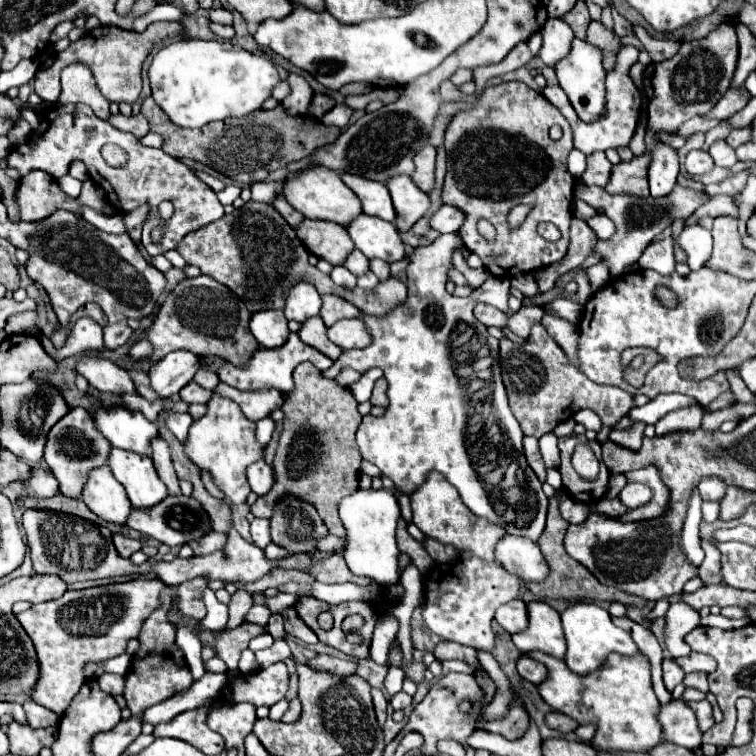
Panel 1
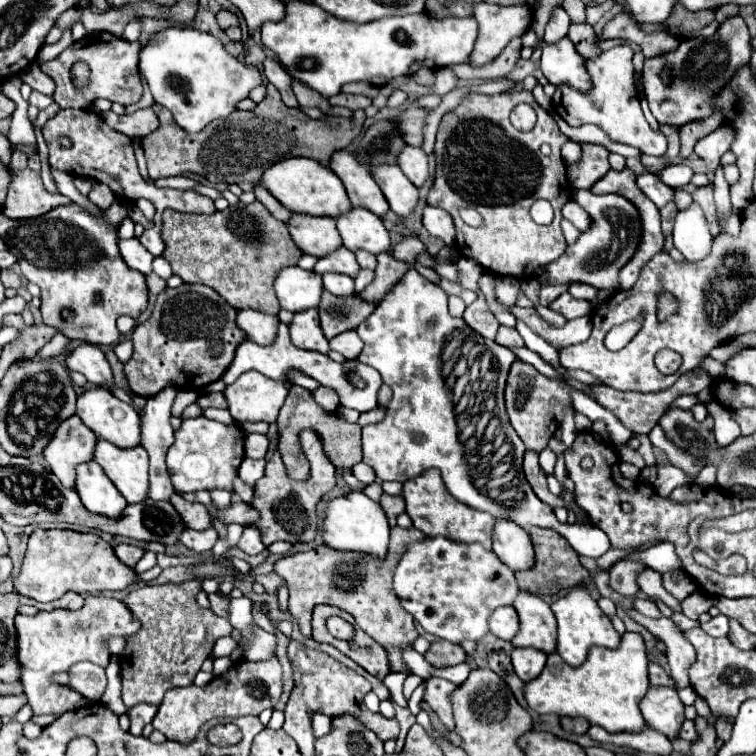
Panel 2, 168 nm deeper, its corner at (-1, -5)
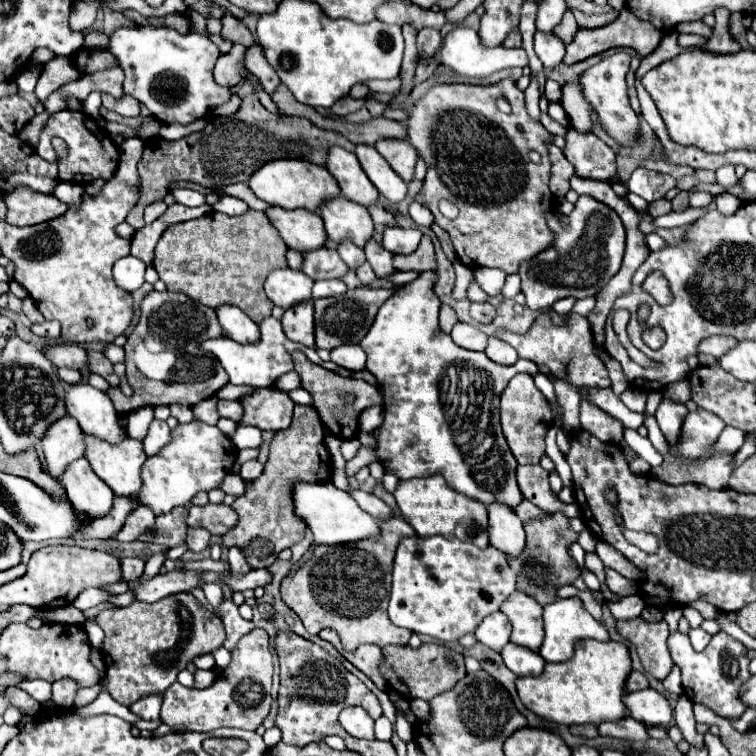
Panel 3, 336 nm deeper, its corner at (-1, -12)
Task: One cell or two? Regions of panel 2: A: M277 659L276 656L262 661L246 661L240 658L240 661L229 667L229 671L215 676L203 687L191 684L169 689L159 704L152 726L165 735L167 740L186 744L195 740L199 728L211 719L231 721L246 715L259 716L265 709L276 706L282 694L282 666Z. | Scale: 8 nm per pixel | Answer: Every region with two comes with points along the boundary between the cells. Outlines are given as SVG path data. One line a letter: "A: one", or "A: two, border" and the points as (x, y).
A: one

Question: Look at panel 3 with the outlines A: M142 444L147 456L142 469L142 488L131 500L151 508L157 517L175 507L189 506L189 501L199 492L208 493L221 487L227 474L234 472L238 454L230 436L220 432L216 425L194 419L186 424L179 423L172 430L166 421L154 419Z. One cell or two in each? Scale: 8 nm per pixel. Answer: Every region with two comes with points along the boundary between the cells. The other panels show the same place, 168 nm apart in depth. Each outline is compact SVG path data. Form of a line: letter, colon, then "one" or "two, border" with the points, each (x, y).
A: two, border (171, 430), (169, 441), (156, 453), (147, 457)

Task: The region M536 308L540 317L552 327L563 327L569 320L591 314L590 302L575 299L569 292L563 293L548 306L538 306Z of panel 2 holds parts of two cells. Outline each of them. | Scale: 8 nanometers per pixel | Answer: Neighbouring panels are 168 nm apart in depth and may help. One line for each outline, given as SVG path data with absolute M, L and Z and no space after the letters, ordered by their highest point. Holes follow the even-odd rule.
M569 292L563 293L548 305L548 309L560 313L566 321L588 316L591 314L590 308L589 301L575 299Z
M538 306L537 312L540 317L547 322L548 325L552 327L563 327L567 324L565 317L560 316L560 313L552 312L551 309L548 309L548 306Z

